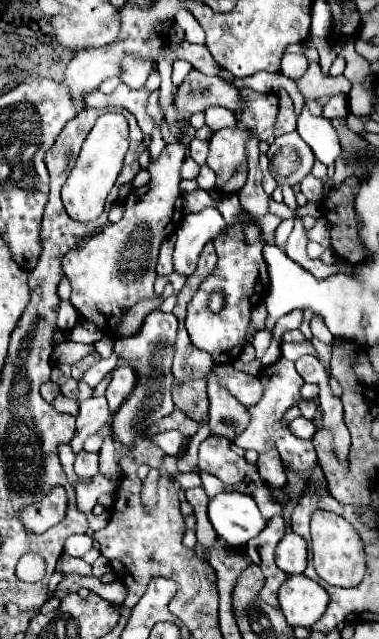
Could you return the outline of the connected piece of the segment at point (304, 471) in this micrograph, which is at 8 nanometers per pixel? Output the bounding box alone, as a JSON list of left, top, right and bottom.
[235,357,317,479]

